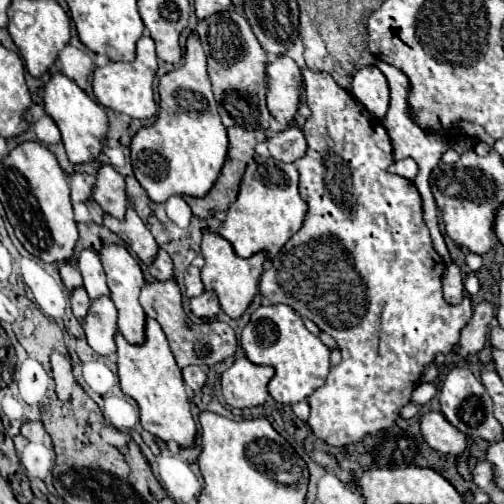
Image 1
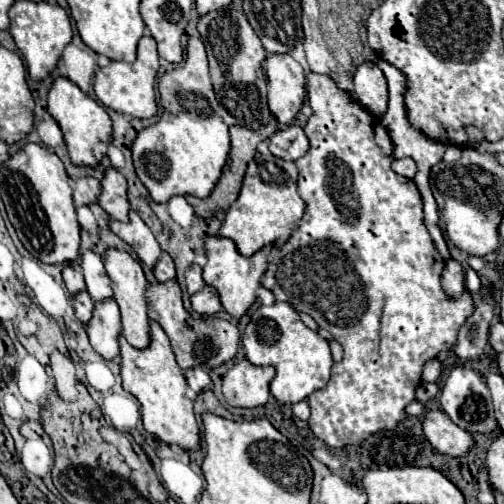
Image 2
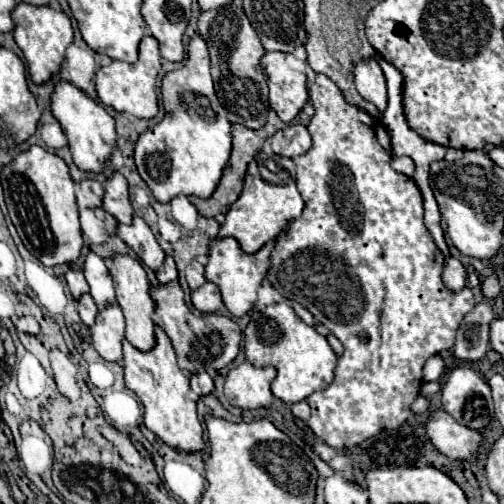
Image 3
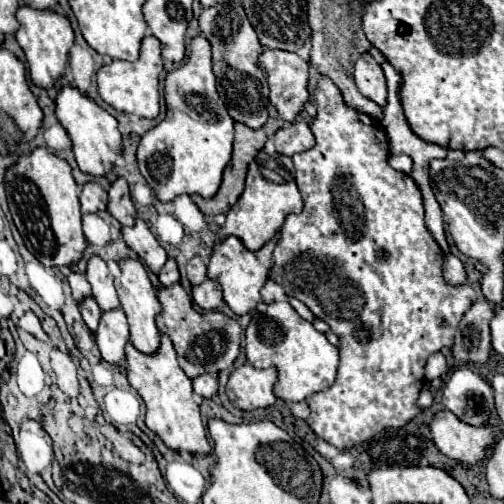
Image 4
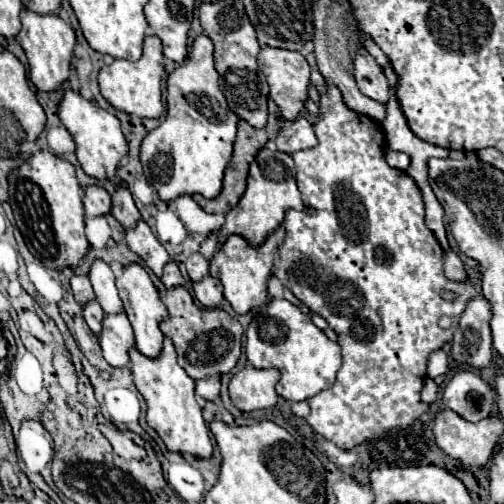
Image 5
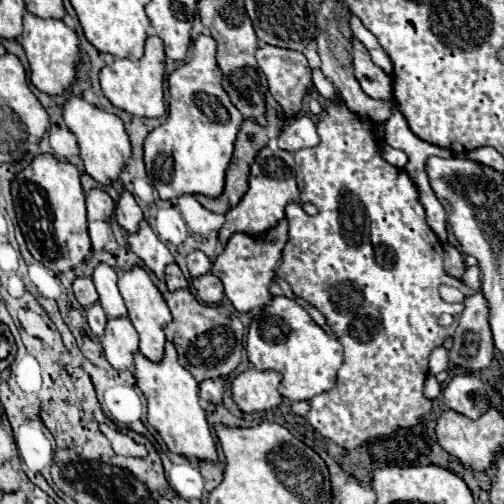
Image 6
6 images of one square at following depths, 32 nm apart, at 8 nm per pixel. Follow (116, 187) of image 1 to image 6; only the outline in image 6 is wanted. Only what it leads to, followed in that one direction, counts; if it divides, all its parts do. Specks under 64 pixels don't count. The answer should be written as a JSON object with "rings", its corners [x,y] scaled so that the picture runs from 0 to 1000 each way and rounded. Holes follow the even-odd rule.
{"rings":[[[246,377],[238,389],[234,389],[234,401],[230,401],[230,413],[226,413],[226,433],[230,440],[254,456],[254,460],[270,460],[278,437],[282,437],[282,417],[274,413],[266,389]]]}

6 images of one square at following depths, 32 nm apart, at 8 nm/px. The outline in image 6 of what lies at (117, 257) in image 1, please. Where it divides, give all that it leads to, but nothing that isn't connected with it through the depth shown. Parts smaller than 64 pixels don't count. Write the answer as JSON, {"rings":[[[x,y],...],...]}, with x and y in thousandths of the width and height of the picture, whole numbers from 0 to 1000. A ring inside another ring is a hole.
{"rings":[[[262,528],[258,536],[242,540],[242,548],[234,556],[234,575],[246,591],[250,611],[254,611],[254,631],[258,631],[258,639],[270,651],[274,671],[278,671],[274,694],[286,706],[294,706],[298,714],[317,714],[317,706],[325,706],[325,679],[329,679],[325,643],[333,643],[333,635],[341,635],[341,623],[337,623],[333,607],[325,603],[317,575],[306,567],[294,540],[282,536],[278,528]]]}

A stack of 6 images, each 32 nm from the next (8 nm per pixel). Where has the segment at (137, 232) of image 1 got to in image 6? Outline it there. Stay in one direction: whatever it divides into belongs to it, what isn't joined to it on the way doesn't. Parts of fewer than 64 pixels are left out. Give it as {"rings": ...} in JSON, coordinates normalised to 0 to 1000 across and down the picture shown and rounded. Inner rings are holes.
{"rings":[[[278,440],[274,460],[254,464],[254,492],[286,516],[286,524],[317,552],[325,556],[325,532],[337,524],[345,512],[333,500],[333,492],[313,476],[310,460],[294,448],[294,440]]]}

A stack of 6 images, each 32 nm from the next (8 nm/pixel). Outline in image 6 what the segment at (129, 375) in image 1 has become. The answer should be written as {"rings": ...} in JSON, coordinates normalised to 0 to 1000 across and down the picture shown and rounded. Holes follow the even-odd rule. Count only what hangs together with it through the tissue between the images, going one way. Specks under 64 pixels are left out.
{"rings":[[[329,679],[325,706],[317,718],[302,718],[278,698],[266,702],[266,750],[270,766],[294,794],[294,841],[310,849],[337,897],[357,905],[385,905],[393,913],[429,913],[425,865],[413,849],[405,810],[393,798],[393,758],[385,746],[353,722],[349,690]]]}

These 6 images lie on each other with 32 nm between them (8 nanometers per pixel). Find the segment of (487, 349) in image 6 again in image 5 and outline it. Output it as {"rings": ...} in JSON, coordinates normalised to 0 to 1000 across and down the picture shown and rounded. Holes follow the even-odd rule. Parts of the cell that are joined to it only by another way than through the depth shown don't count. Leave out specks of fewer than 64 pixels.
{"rings":[[[940,591],[929,599],[913,643],[901,659],[897,710],[909,722],[933,722],[940,730],[964,730],[976,710],[976,663],[972,653],[976,611],[968,595]]]}

